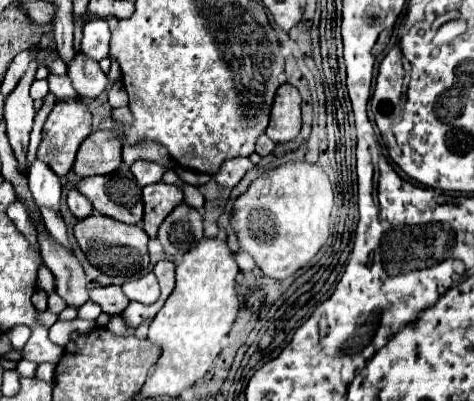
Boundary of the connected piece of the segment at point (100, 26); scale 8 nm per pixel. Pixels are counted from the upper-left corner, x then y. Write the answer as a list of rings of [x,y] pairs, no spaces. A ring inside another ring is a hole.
[[[90,21],[84,25],[84,37],[82,37],[82,53],[88,57],[100,61],[108,57],[110,53],[110,29],[106,21]]]

